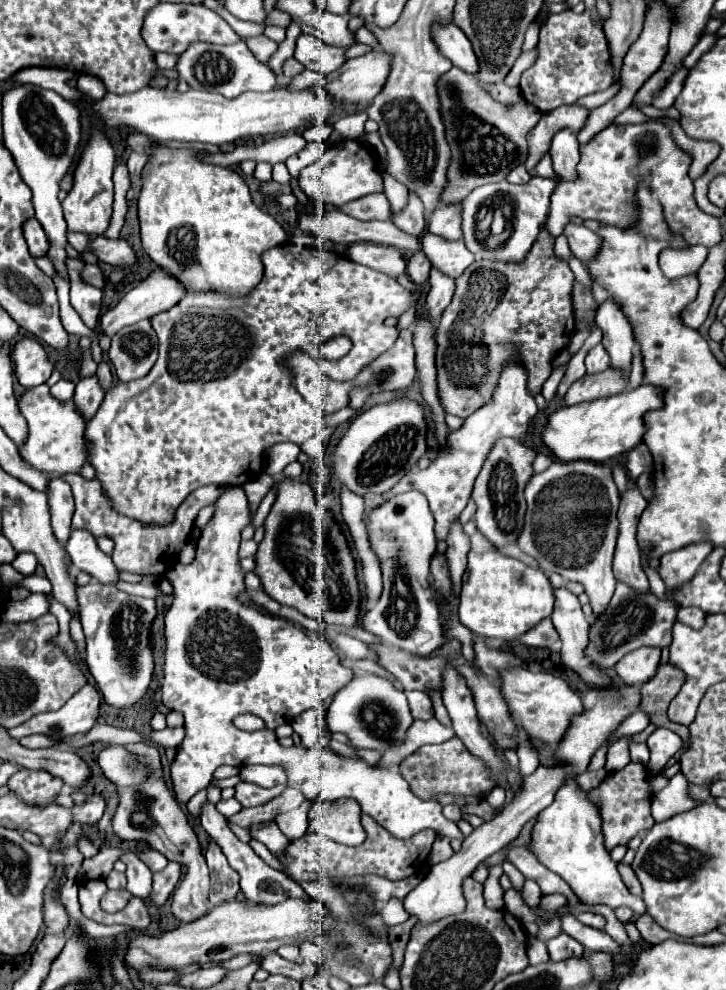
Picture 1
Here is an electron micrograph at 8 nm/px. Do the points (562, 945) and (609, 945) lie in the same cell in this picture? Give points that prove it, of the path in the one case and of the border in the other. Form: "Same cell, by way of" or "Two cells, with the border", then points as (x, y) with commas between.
Two cells, with the border (562, 931), (565, 932), (565, 934), (571, 936), (571, 938), (577, 940), (579, 944), (582, 944), (586, 948), (587, 953)

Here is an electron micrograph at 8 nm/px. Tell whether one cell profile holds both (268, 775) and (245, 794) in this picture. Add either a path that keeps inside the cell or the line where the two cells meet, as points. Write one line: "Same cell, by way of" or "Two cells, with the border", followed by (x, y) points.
Two cells, with the border (242, 781), (250, 782), (251, 784), (257, 784), (257, 786), (262, 786), (263, 788), (274, 788), (275, 786), (281, 784), (285, 785)

